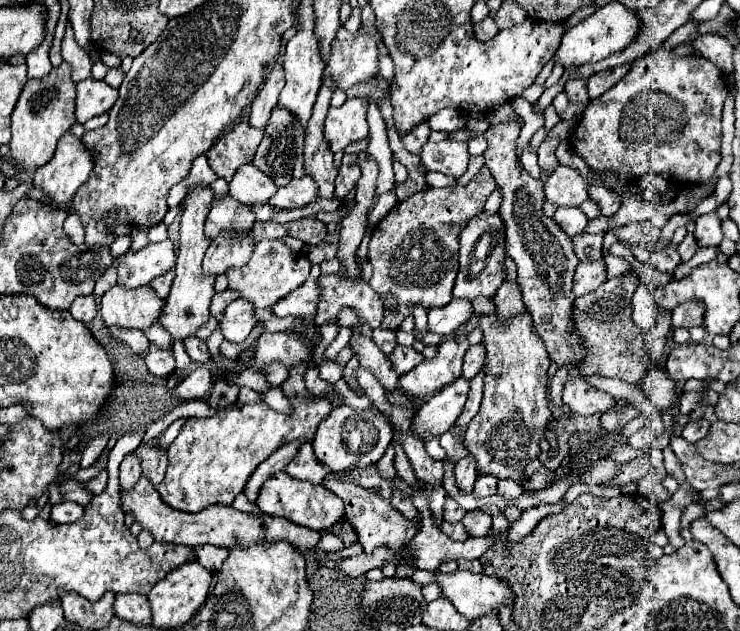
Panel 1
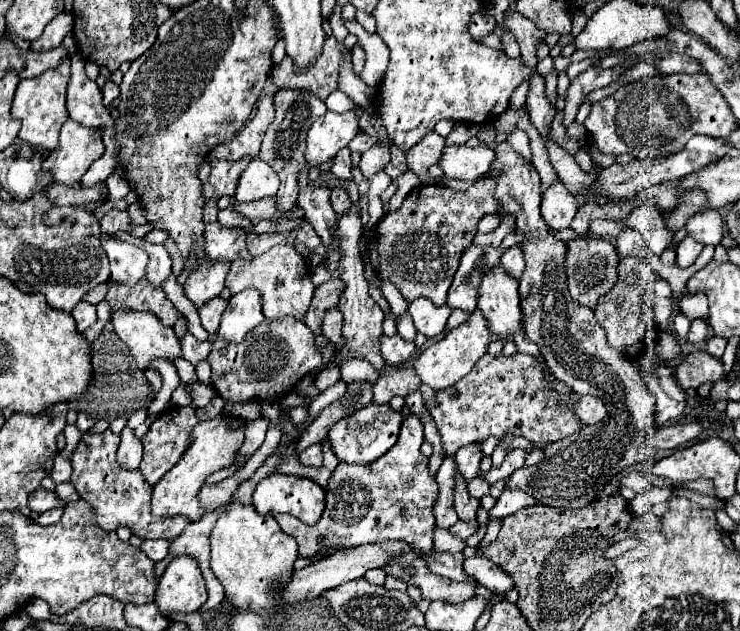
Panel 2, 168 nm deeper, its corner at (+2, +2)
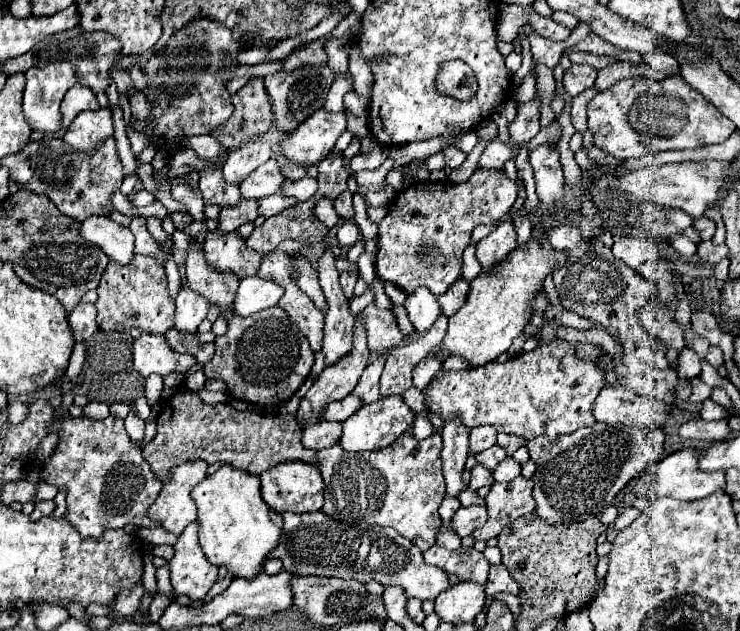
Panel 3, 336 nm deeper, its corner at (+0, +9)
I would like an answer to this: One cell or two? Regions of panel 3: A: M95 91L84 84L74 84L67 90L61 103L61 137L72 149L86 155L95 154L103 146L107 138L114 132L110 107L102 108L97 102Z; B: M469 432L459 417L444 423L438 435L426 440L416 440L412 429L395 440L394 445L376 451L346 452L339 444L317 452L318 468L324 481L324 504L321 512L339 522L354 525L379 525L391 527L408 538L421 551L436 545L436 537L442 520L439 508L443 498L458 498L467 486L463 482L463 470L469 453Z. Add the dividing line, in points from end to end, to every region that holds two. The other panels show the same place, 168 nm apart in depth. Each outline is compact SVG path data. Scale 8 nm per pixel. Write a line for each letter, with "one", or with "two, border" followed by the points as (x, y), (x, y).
A: two, border (101, 108), (81, 111), (61, 132)
B: two, border (438, 435), (441, 440), (439, 453), (441, 472), (447, 495)

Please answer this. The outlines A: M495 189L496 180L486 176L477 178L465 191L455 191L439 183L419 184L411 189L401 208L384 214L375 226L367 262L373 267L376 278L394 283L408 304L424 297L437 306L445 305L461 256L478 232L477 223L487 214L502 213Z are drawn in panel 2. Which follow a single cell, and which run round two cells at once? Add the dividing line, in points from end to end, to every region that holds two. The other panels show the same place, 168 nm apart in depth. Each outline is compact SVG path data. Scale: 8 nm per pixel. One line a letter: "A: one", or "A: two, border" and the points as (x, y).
A: one

